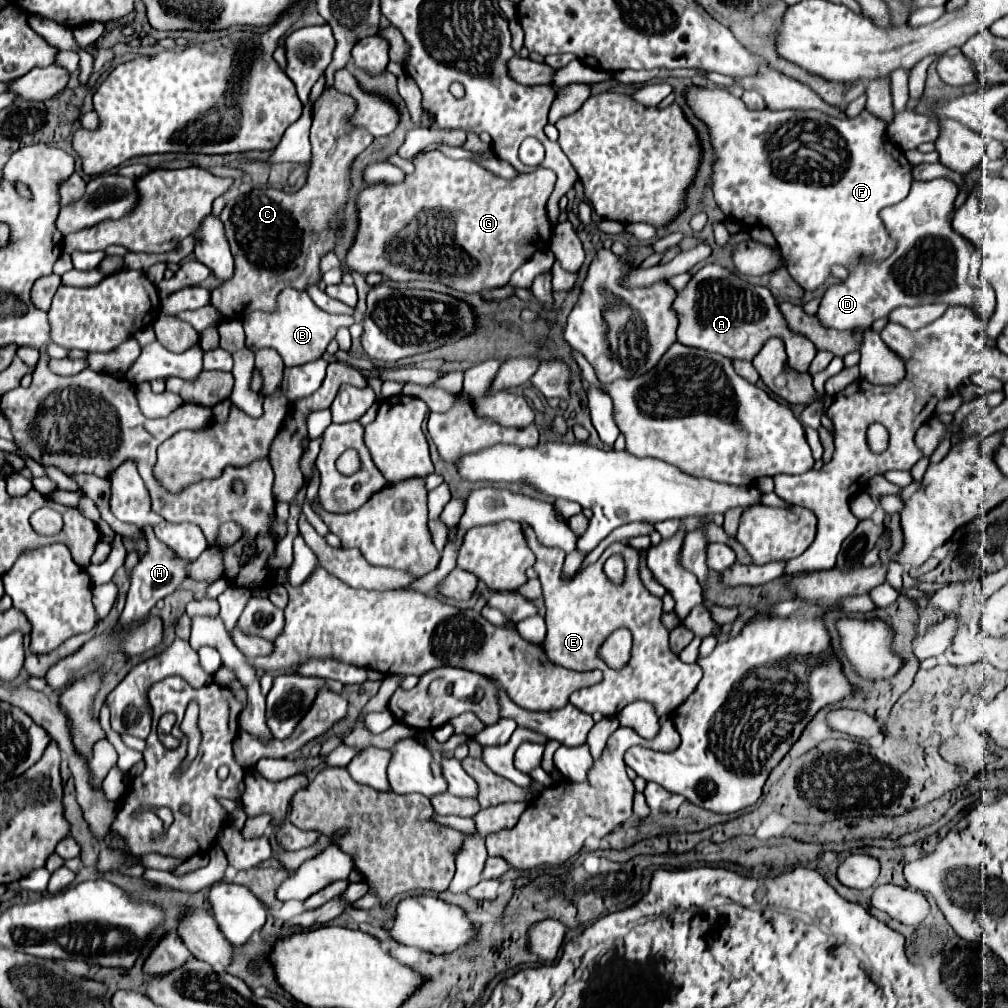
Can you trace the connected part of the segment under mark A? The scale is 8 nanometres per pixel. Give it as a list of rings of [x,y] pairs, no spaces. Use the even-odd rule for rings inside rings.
[[[707,264],[697,270],[691,276],[689,284],[681,292],[677,292],[677,298],[671,308],[679,318],[677,342],[685,346],[719,352],[731,360],[753,360],[765,340],[779,336],[785,342],[789,366],[797,372],[807,372],[811,360],[817,354],[815,346],[807,338],[787,328],[773,294],[765,286],[741,280],[737,274],[717,264]]]

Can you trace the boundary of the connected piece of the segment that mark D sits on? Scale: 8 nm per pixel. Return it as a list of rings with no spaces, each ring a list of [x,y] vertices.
[[[947,178],[917,180],[905,200],[885,208],[881,220],[897,240],[897,250],[883,262],[857,264],[851,268],[845,282],[829,286],[817,312],[821,326],[835,330],[851,330],[857,326],[869,328],[875,320],[888,316],[895,308],[909,304],[911,307],[916,302],[971,306],[983,320],[989,320],[995,310],[995,290],[983,276],[979,276],[981,266],[975,262],[973,244],[953,232],[947,222],[957,192],[957,184]]]

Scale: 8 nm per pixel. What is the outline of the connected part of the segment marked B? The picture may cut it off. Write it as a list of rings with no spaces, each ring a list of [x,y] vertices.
[[[285,288],[279,294],[277,310],[273,314],[253,312],[243,326],[249,350],[257,352],[261,348],[275,348],[281,354],[285,366],[299,366],[317,360],[325,352],[325,346],[335,338],[335,332],[341,326],[341,316],[323,312],[319,306],[315,306],[307,292]]]

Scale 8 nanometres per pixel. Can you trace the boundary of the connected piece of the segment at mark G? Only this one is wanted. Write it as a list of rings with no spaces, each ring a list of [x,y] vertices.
[[[427,152],[413,160],[415,172],[405,178],[399,186],[371,184],[359,196],[361,226],[357,232],[355,246],[351,248],[344,268],[325,272],[322,280],[327,285],[341,283],[345,270],[349,272],[379,272],[385,278],[407,282],[407,280],[429,280],[441,282],[457,292],[485,292],[501,288],[509,282],[511,274],[523,266],[535,252],[545,244],[549,246],[553,226],[547,216],[547,200],[555,188],[557,176],[553,170],[537,168],[531,174],[505,180],[473,160],[451,160],[441,152]]]

